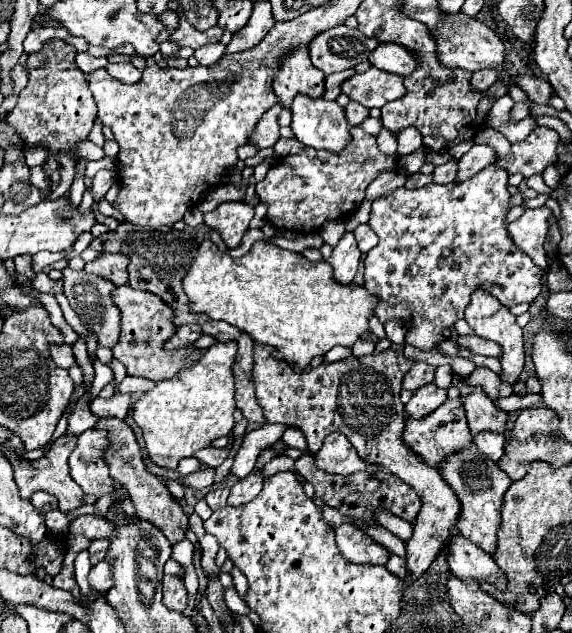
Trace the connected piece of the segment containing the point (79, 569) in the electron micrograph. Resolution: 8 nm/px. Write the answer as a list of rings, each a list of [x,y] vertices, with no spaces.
[[[83,550],[79,553],[75,559],[74,563],[74,574],[77,581],[77,586],[79,586],[79,590],[89,602],[95,602],[97,598],[99,598],[99,592],[97,590],[93,590],[91,586],[89,586],[88,574],[92,567],[89,559],[89,554],[87,550]]]

